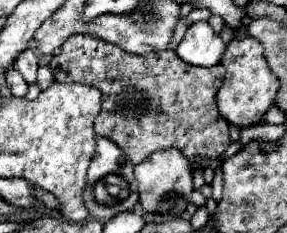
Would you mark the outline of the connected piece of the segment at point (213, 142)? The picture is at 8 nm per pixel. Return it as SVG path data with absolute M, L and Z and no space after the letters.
M72 35L64 45L62 53L52 57L50 63L56 81L76 81L84 85L92 85L102 91L102 111L94 121L94 131L100 137L108 137L114 141L126 155L140 163L154 151L162 149L178 149L182 151L194 169L200 165L196 163L198 157L204 157L208 161L220 159L220 155L230 145L228 137L228 123L224 117L220 117L220 111L216 107L216 93L222 85L226 69L218 63L214 67L194 67L190 63L184 63L174 51L160 51L150 55L130 55L118 45L88 37L88 35Z

